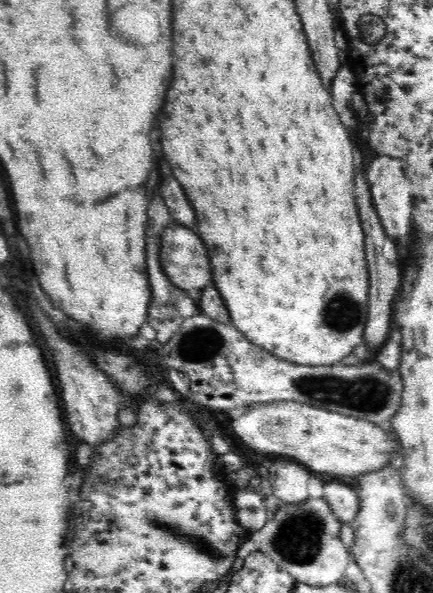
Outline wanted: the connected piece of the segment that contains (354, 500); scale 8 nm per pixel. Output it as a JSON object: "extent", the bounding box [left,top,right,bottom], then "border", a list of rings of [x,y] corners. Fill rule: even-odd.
{"extent":[323,484,360,523],"border":[[[324,484],[323,494],[334,515],[344,523],[352,522],[360,511],[358,493],[344,484]]]}

